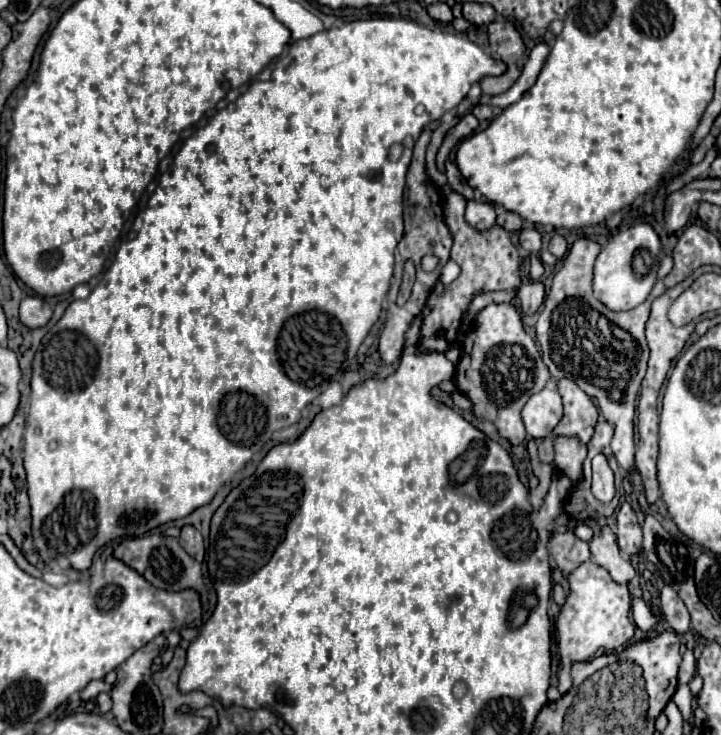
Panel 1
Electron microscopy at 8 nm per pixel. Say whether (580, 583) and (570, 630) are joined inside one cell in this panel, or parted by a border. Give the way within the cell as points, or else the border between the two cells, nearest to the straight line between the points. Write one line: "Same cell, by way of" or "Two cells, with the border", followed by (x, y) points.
Same cell, by way of (575, 627)

